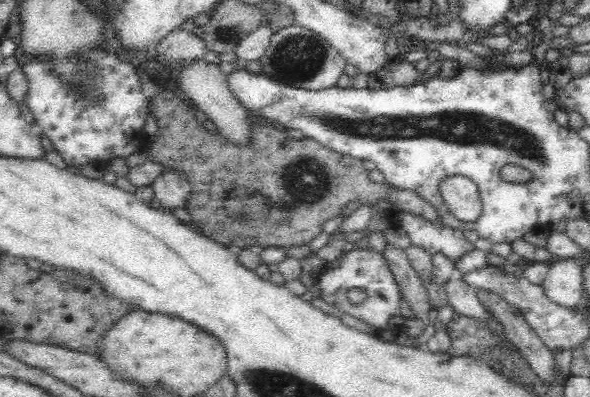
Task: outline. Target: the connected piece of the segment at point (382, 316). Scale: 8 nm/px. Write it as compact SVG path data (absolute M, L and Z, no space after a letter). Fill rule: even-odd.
M354 247L339 257L340 263L336 268L323 270L317 278L317 286L321 290L321 302L332 304L338 311L348 316L354 316L370 326L378 329L386 329L397 332L402 328L406 317L400 313L400 300L402 298L396 279L384 259L384 255L373 249L359 249ZM351 288L362 288L368 296L359 304L352 304L348 301L346 293Z

